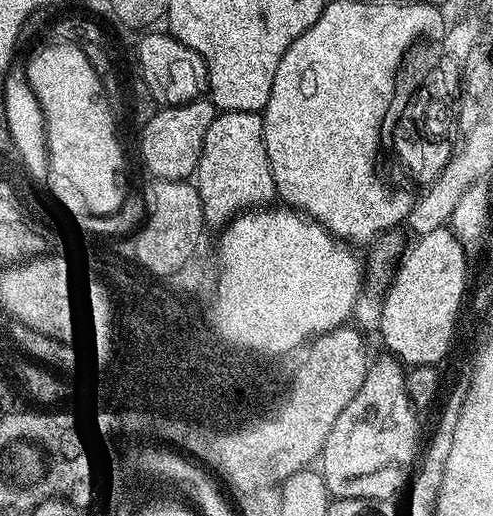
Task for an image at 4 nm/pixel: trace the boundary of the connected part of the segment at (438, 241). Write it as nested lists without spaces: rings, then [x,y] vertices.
[[[450,226],[438,227],[433,229],[433,233],[425,233],[418,236],[414,240],[416,243],[410,244],[409,250],[402,256],[401,262],[403,264],[397,267],[393,278],[390,280],[389,286],[386,288],[387,296],[383,299],[383,308],[379,311],[379,335],[383,338],[383,343],[388,352],[395,356],[396,359],[403,365],[439,365],[439,362],[447,355],[447,350],[451,347],[451,338],[455,335],[455,314],[459,311],[459,306],[463,303],[463,294],[467,295],[469,291],[469,284],[467,285],[467,255],[463,252],[465,247],[464,240],[460,239]]]

